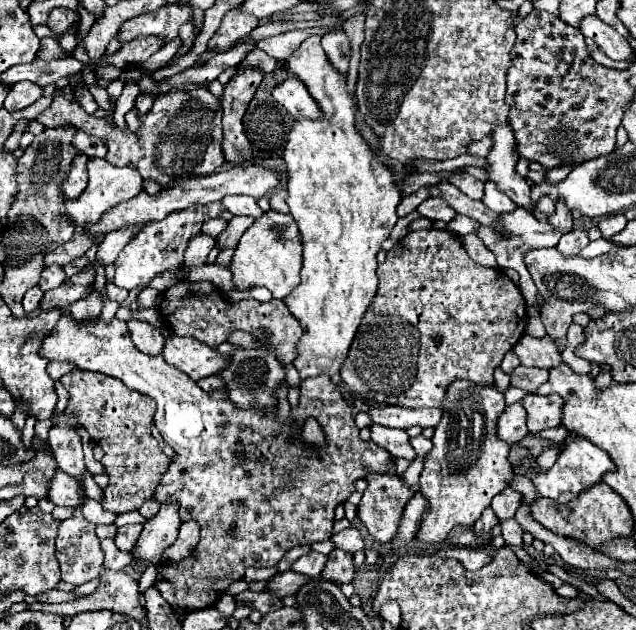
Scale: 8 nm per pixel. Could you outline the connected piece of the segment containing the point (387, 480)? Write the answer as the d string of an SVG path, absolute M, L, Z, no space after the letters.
M394 465L388 475L368 475L368 489L362 495L358 517L376 541L390 543L394 539L402 509L412 495L402 477L394 475Z

